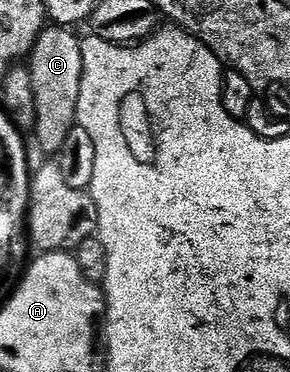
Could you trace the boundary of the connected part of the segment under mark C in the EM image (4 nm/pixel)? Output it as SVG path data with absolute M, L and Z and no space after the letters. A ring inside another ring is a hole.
M48 26L40 33L30 53L34 86L36 127L34 135L40 148L49 154L60 151L66 134L76 124L78 94L82 90L82 40L64 26Z

